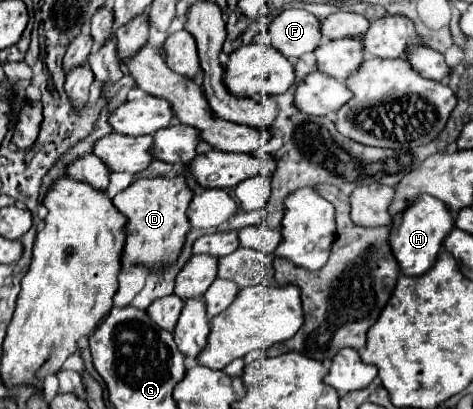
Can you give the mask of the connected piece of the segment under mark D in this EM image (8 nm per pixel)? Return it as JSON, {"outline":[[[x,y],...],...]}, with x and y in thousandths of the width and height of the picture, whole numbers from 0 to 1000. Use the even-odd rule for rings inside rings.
{"outline":[[[296,433],[262,467],[245,472],[237,487],[241,501],[258,501],[258,521],[271,521],[271,594],[266,594],[266,653],[283,643],[300,643],[321,658],[342,658],[342,648],[359,648],[372,638],[389,579],[402,560],[393,511],[406,491],[406,462],[393,447],[393,433]],[[279,501],[279,521],[275,506]]]}

